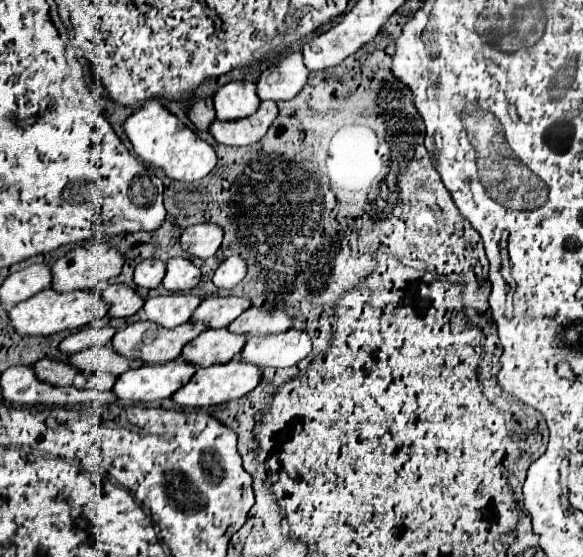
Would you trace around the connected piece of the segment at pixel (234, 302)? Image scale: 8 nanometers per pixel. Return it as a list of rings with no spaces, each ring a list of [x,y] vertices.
[[[207,296],[191,316],[193,322],[203,322],[209,328],[229,326],[241,312],[251,306],[245,296]]]

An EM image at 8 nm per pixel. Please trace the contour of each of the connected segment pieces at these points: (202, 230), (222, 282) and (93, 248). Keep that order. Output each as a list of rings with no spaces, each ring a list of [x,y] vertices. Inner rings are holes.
[[[203,222],[185,228],[181,234],[181,244],[183,250],[189,256],[199,256],[199,258],[209,258],[213,256],[223,240],[223,228],[215,226],[213,222]]]
[[[231,256],[219,264],[213,282],[217,288],[233,288],[245,278],[245,272],[247,272],[247,262],[239,256]]]
[[[95,242],[89,246],[77,246],[73,250],[69,250],[63,258],[59,258],[53,266],[51,266],[51,274],[53,274],[53,282],[51,288],[57,292],[69,292],[69,290],[83,290],[83,288],[97,288],[99,282],[107,282],[111,278],[115,278],[121,268],[125,264],[123,254],[119,254],[119,250],[107,242]]]

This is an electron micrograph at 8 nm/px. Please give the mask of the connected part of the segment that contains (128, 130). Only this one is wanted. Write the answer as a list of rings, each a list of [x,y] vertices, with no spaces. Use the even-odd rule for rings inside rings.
[[[159,100],[145,102],[137,112],[125,120],[125,134],[133,144],[133,150],[149,164],[159,166],[169,178],[193,182],[205,178],[217,164],[213,146],[201,140],[193,130],[189,130],[175,114],[171,114]]]

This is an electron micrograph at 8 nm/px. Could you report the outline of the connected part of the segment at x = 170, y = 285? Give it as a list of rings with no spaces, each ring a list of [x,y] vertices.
[[[171,258],[171,262],[167,262],[167,274],[163,278],[163,286],[169,292],[187,292],[199,284],[199,278],[201,272],[191,260]]]

